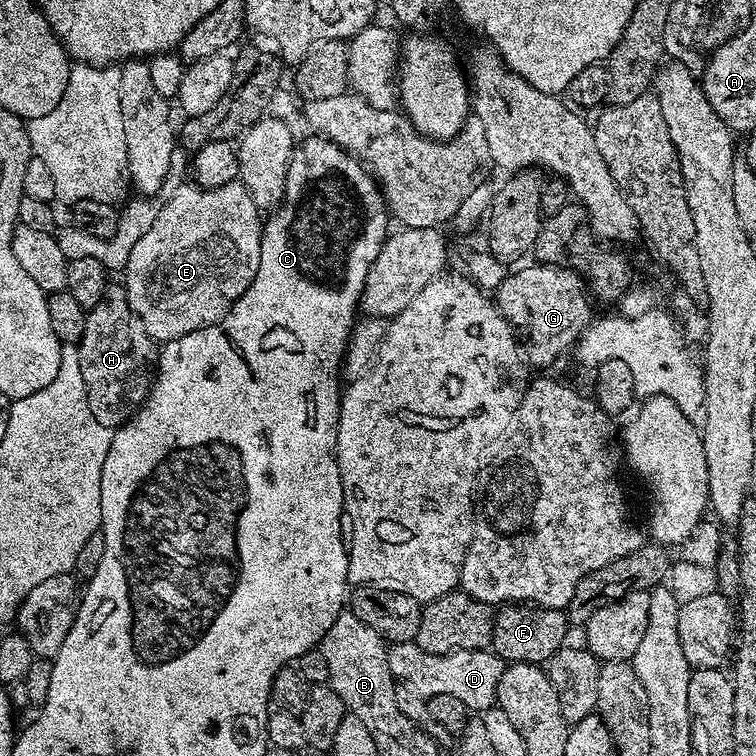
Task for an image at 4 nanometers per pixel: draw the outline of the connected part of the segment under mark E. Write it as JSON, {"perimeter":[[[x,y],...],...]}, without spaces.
{"perimeter":[[[239,179],[217,188],[202,188],[195,183],[188,182],[181,188],[174,189],[172,197],[165,204],[161,203],[157,207],[154,226],[150,226],[150,230],[146,230],[146,234],[136,236],[133,241],[132,249],[128,252],[128,261],[124,264],[124,281],[122,281],[124,293],[130,302],[130,310],[134,310],[134,314],[142,322],[142,326],[146,326],[146,334],[150,334],[153,342],[177,340],[186,334],[194,334],[194,330],[202,330],[211,324],[219,324],[221,318],[232,309],[236,299],[242,294],[246,294],[250,282],[254,282],[262,254],[262,212],[256,207],[254,198],[250,198],[246,186],[241,184]]]}

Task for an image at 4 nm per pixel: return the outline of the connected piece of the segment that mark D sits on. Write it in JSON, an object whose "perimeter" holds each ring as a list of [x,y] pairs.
{"perimeter":[[[393,644],[388,648],[388,666],[393,681],[405,684],[421,698],[450,694],[459,698],[472,714],[483,714],[496,704],[500,679],[506,664],[491,650],[458,650],[450,654],[430,654],[417,644]]]}

